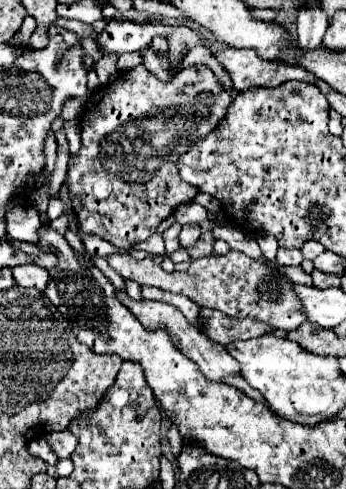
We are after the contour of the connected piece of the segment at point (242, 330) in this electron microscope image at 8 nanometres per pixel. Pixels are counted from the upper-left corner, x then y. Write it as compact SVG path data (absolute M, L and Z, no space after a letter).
M202 309L200 323L206 327L206 335L220 345L228 345L236 339L260 337L260 335L274 331L274 327L270 327L262 321L232 319L232 317L222 315L220 311L214 311L214 309Z

